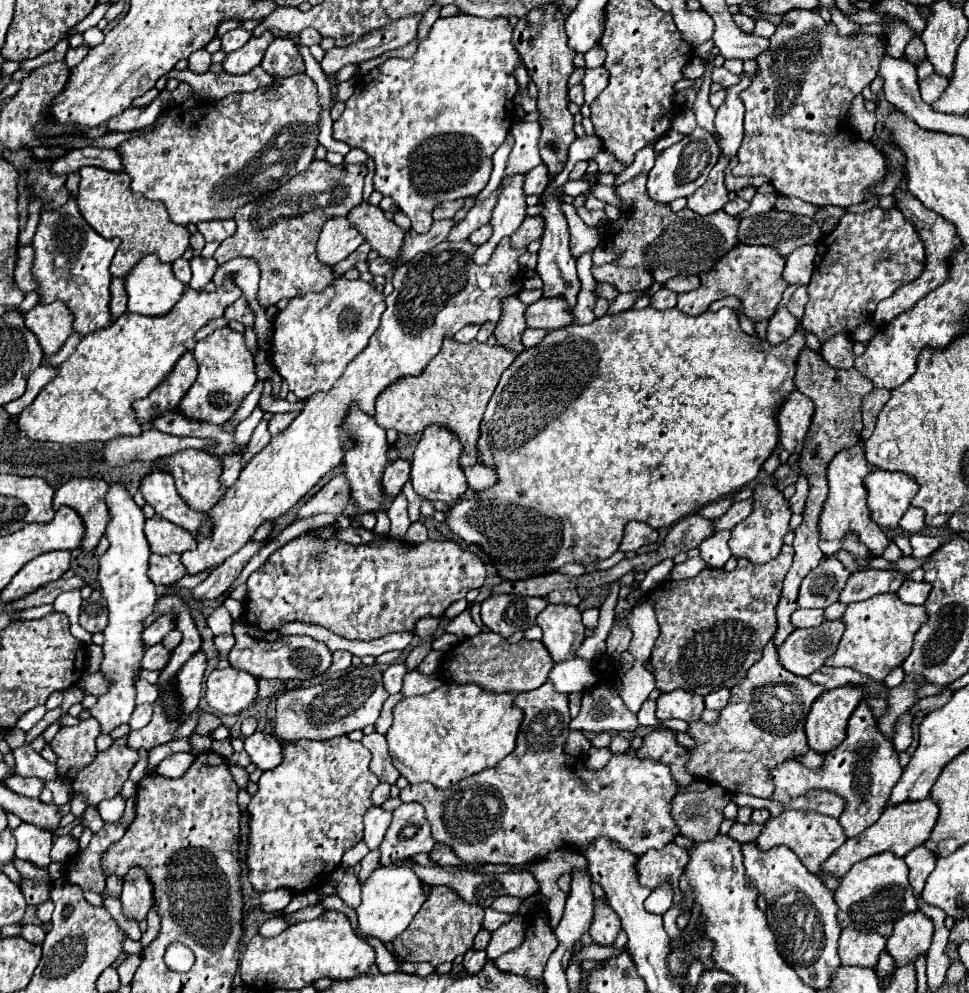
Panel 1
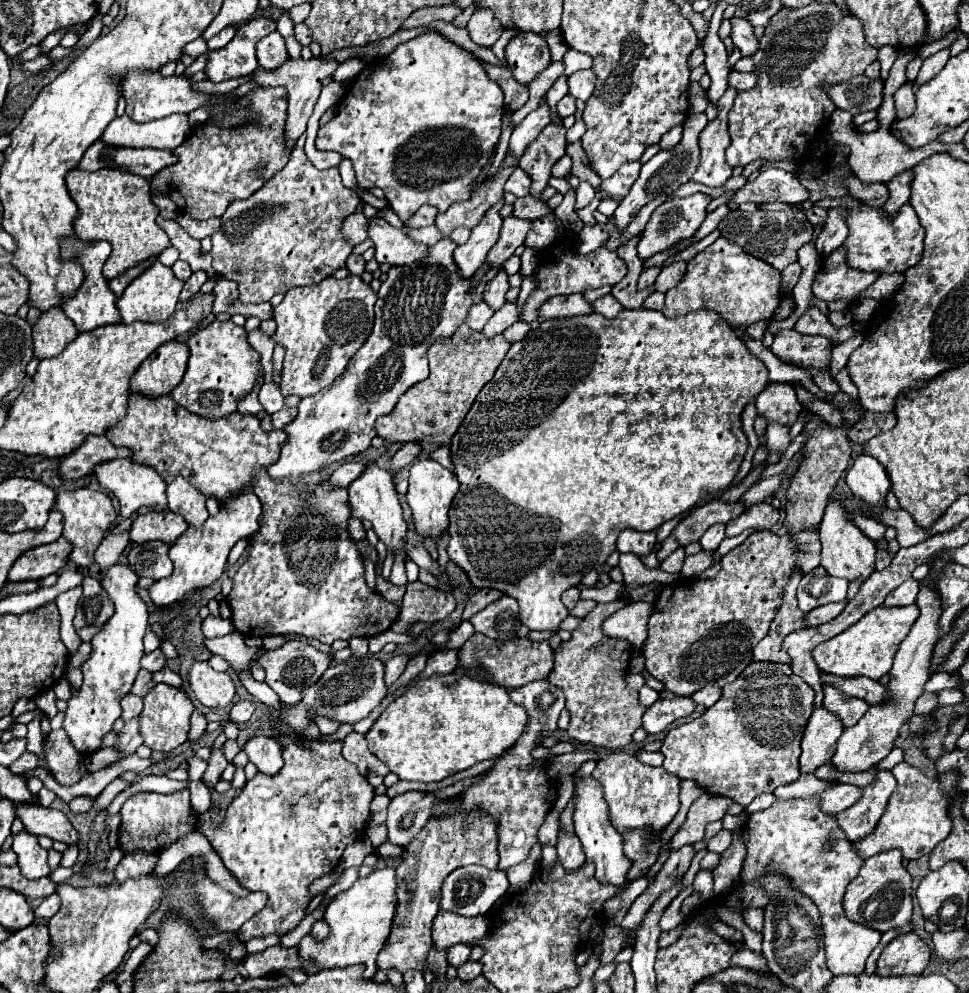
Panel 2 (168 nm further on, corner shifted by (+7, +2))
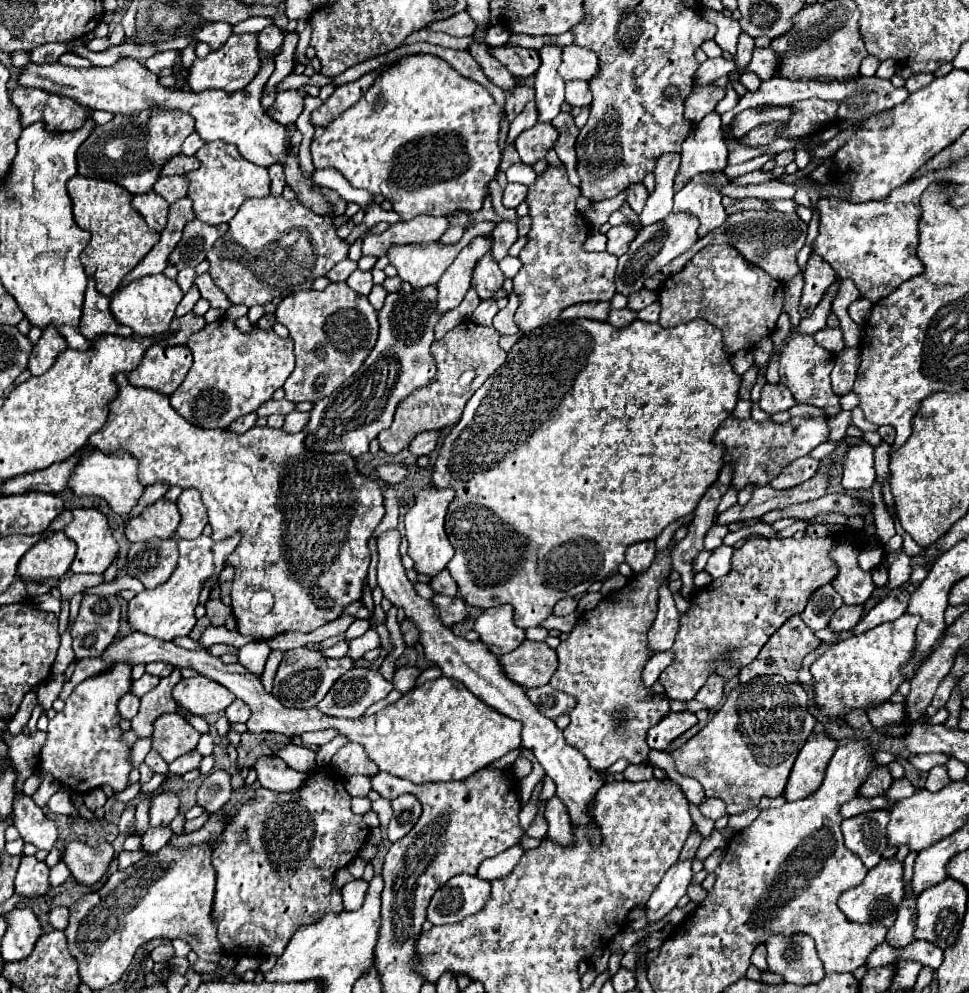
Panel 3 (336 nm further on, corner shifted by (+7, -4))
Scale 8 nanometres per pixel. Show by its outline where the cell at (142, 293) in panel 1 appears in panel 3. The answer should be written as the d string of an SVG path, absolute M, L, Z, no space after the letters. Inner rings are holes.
M151 274L149 278L139 278L121 286L109 302L109 308L119 324L129 326L137 336L159 336L169 330L171 320L175 318L175 308L181 302L183 292L179 284L165 274Z

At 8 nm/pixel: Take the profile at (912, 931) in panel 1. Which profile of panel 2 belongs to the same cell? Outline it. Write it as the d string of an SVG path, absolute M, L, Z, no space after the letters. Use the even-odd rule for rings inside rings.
M911 930L905 934L897 934L881 952L877 960L879 976L903 976L913 974L921 976L929 964L929 948L927 944Z

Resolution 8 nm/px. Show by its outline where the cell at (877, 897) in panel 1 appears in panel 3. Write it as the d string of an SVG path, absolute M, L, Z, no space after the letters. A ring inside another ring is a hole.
M887 858L885 862L879 862L873 870L869 870L867 878L857 888L843 892L837 904L851 922L859 922L859 924L881 922L889 928L893 924L893 918L897 916L897 906L901 904L903 894L905 894L903 862L899 862L897 858Z

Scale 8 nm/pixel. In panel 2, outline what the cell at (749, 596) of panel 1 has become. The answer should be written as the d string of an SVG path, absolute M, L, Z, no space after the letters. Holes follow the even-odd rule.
M769 530L753 532L743 544L733 548L721 560L721 572L715 578L679 578L667 584L653 602L653 614L648 622L647 640L643 642L645 668L653 678L665 684L677 696L691 696L703 686L719 686L733 682L743 668L753 662L755 644L767 634L775 610L783 596L783 586L793 570L793 566L803 568L803 574L819 566L821 544L817 534L801 532L799 536L777 536Z

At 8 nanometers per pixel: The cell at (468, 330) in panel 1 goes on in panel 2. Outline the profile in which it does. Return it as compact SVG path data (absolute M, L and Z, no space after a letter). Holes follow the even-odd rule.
M485 302L475 304L475 306L471 306L471 308L469 308L469 312L467 312L465 326L469 326L473 332L479 332L491 316L493 316L493 310L491 310Z

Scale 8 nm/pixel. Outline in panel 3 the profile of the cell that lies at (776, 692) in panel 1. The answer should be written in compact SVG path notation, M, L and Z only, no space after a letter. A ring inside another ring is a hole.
M759 676L753 678L753 682L739 684L735 690L731 690L725 704L719 712L715 712L707 726L685 746L671 752L671 756L675 758L681 774L695 778L703 786L707 798L721 798L727 804L729 814L741 814L747 808L757 806L763 796L783 794L793 762L813 732L815 722L817 720L809 710L807 692L799 684L789 684L781 676ZM701 758L709 758L709 762L701 764Z

